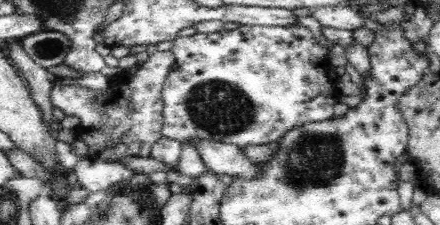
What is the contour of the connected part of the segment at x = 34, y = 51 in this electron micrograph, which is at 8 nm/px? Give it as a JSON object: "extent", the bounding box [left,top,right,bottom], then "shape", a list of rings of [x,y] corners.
{"extent":[22,30,70,69],"shape":[[[43,30],[22,38],[22,47],[42,68],[49,69],[63,63],[70,51],[70,38],[57,31]]]}

